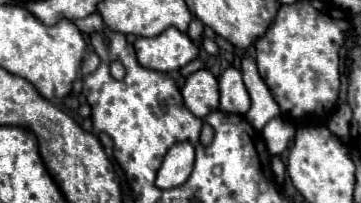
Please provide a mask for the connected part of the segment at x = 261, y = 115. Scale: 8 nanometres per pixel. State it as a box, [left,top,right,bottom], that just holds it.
[242,58,282,130]

